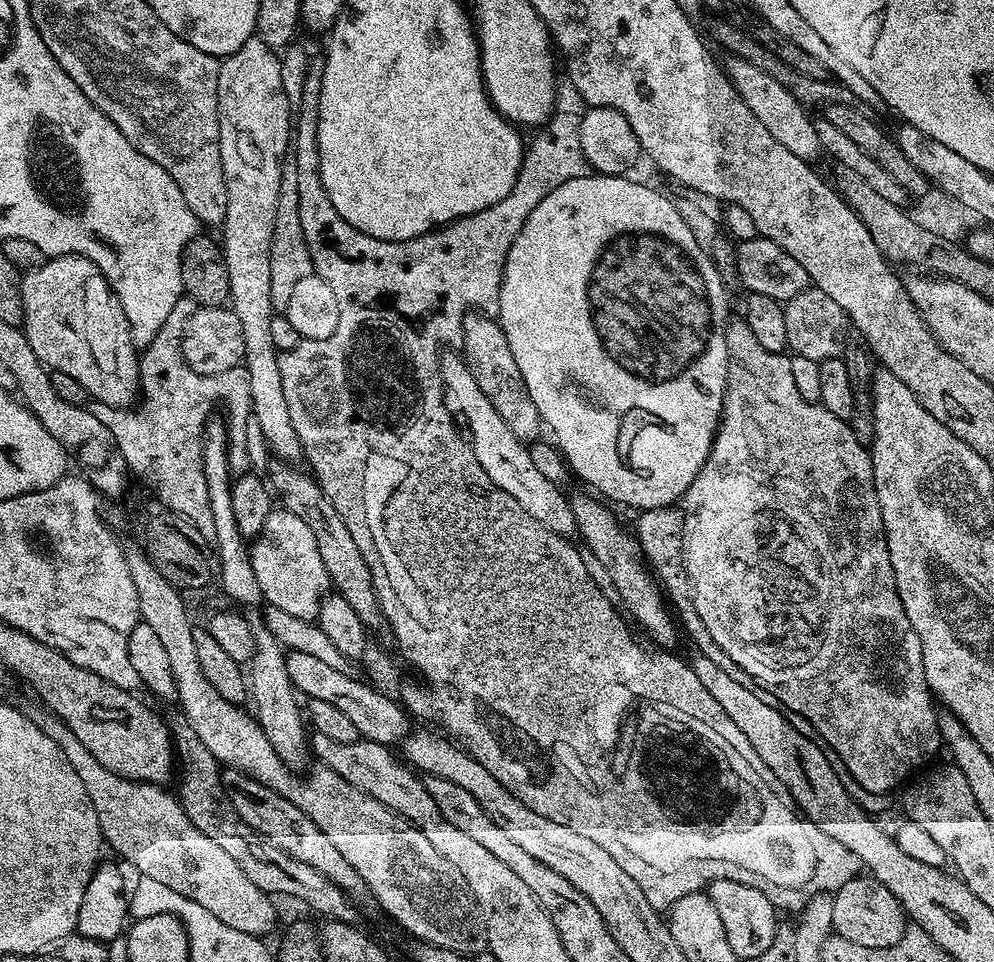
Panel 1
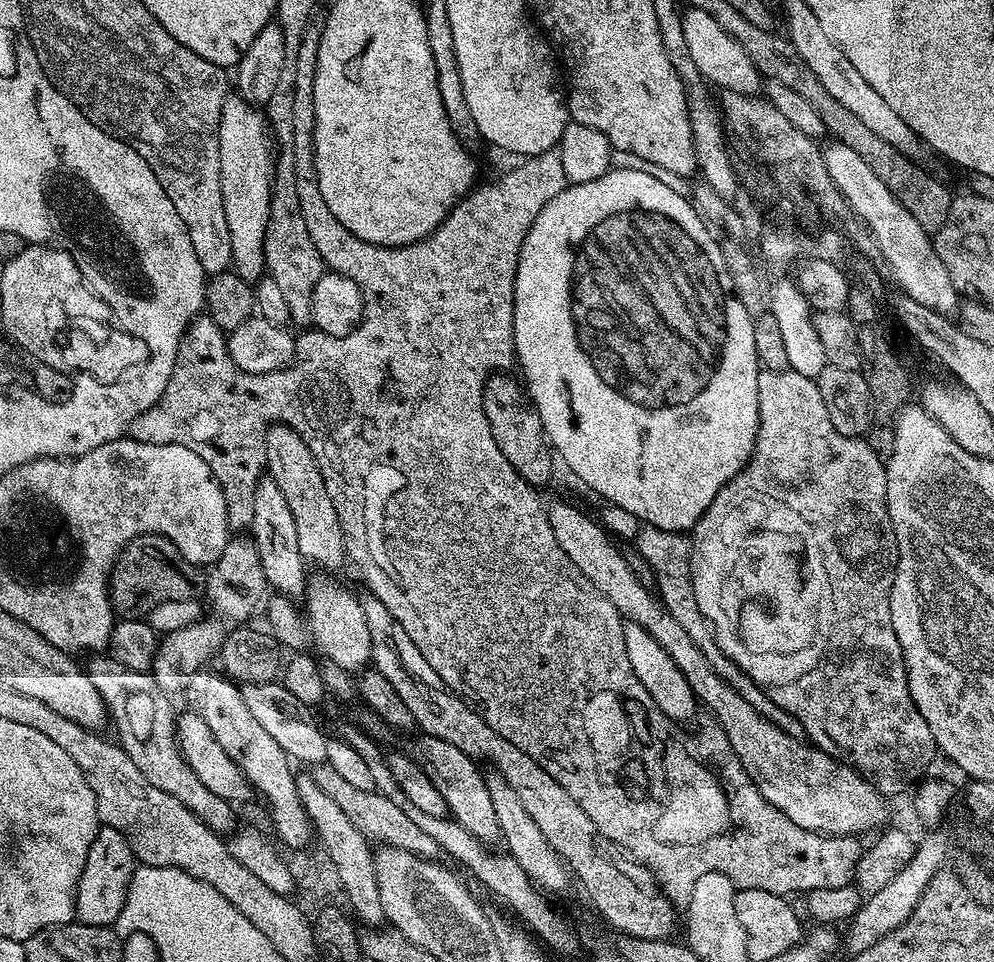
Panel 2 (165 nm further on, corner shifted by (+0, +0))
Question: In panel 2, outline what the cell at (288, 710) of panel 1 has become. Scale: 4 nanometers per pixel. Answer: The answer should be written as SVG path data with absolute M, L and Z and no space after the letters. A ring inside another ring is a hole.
M311 774L296 776L296 789L298 798L306 810L306 814L312 823L312 831L315 839L320 840L322 852L329 856L334 869L338 872L343 899L352 903L351 911L357 917L368 923L368 926L380 926L385 923L382 910L382 894L378 894L378 874L376 873L376 858L373 845L360 833L358 826L346 818L346 810L318 786L318 782Z

